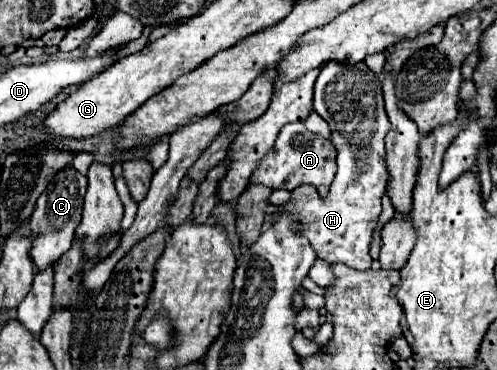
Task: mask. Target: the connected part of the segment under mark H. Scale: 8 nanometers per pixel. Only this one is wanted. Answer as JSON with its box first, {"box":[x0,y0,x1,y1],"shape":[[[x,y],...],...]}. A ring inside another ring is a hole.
{"box":[272,62,388,270],"shape":[[[364,62],[360,64],[326,64],[314,84],[314,110],[328,122],[332,136],[330,142],[338,150],[338,172],[330,184],[328,196],[320,198],[316,188],[312,185],[304,184],[296,190],[292,190],[292,196],[286,204],[278,208],[276,214],[272,214],[272,222],[288,212],[292,220],[296,220],[296,232],[300,236],[306,236],[310,246],[314,248],[316,256],[330,262],[330,264],[346,264],[354,270],[368,270],[372,264],[372,258],[368,254],[370,242],[372,242],[372,232],[376,228],[378,216],[382,212],[382,196],[386,192],[386,182],[388,182],[388,172],[386,172],[386,162],[384,162],[384,136],[388,134],[388,116],[384,110],[384,98],[382,98],[382,82],[378,76],[366,68]],[[360,122],[376,122],[376,134],[374,138],[354,138],[360,132]]]}

